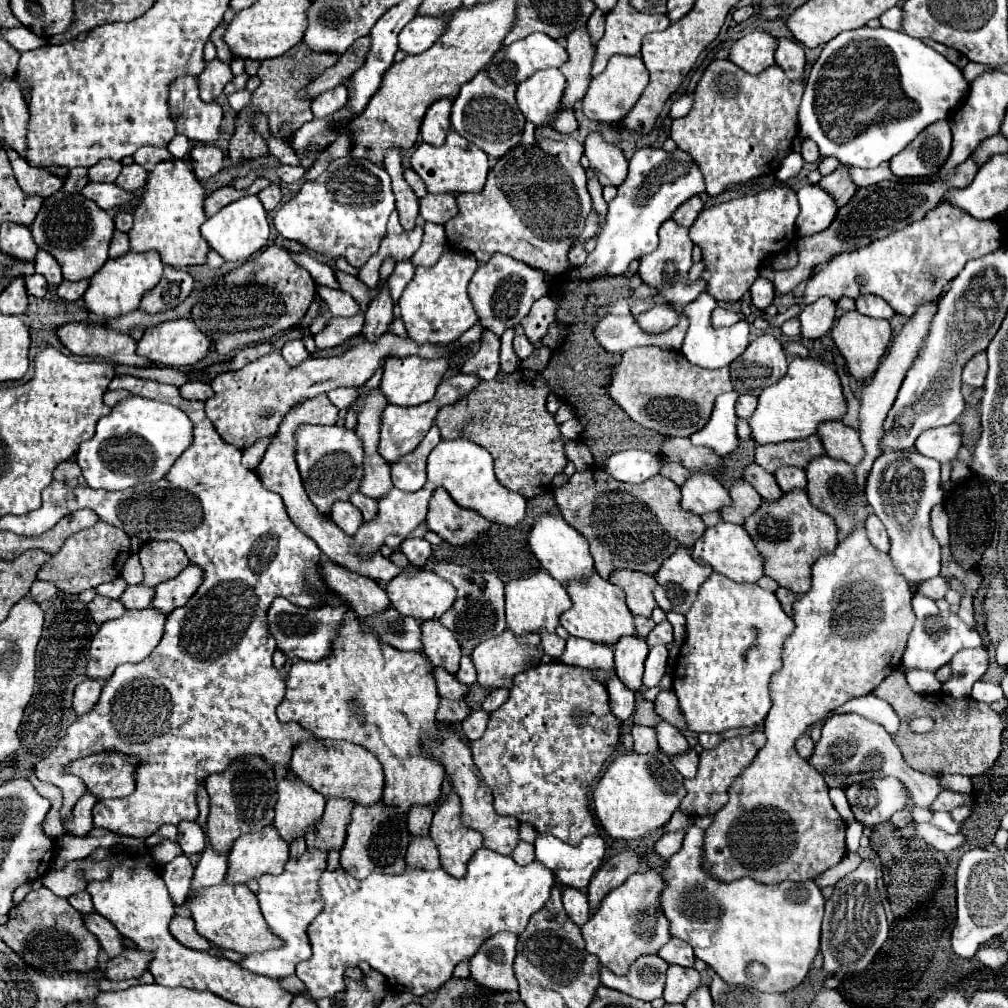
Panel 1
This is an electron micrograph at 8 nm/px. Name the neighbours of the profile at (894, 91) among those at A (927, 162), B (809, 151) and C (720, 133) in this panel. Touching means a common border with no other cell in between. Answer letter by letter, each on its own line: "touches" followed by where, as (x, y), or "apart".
A: touches (915, 137)
B: touches (816, 145)
C: touches (798, 106)

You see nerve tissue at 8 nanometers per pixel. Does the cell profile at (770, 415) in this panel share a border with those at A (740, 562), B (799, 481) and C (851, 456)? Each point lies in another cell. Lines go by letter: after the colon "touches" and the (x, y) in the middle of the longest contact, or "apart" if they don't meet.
A: apart
B: apart
C: touches (827, 420)

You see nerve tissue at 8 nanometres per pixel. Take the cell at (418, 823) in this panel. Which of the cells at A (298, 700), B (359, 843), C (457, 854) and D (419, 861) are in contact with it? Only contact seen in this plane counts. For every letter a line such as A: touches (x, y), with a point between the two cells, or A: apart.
A: touches (418, 803)
B: touches (407, 824)
C: touches (431, 821)
D: touches (419, 835)

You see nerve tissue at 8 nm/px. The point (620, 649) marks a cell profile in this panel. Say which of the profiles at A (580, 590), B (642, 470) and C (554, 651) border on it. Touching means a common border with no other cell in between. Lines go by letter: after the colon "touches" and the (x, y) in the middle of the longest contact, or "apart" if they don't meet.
A: touches (623, 635)
B: apart
C: apart

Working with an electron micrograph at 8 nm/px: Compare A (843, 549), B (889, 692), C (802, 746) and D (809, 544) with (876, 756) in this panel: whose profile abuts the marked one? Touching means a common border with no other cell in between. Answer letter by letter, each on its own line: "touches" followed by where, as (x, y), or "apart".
A: touches (819, 772)
B: touches (908, 763)
C: touches (811, 752)
D: apart

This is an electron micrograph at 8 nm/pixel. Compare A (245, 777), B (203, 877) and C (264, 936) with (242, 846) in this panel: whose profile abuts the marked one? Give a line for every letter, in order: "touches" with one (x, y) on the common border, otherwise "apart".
A: touches (248, 833)
B: touches (227, 865)
C: touches (235, 882)

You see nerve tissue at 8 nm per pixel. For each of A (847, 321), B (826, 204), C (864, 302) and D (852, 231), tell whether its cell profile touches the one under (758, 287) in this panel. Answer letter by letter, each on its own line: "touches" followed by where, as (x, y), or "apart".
A: apart
B: apart
C: apart
D: touches (770, 280)

